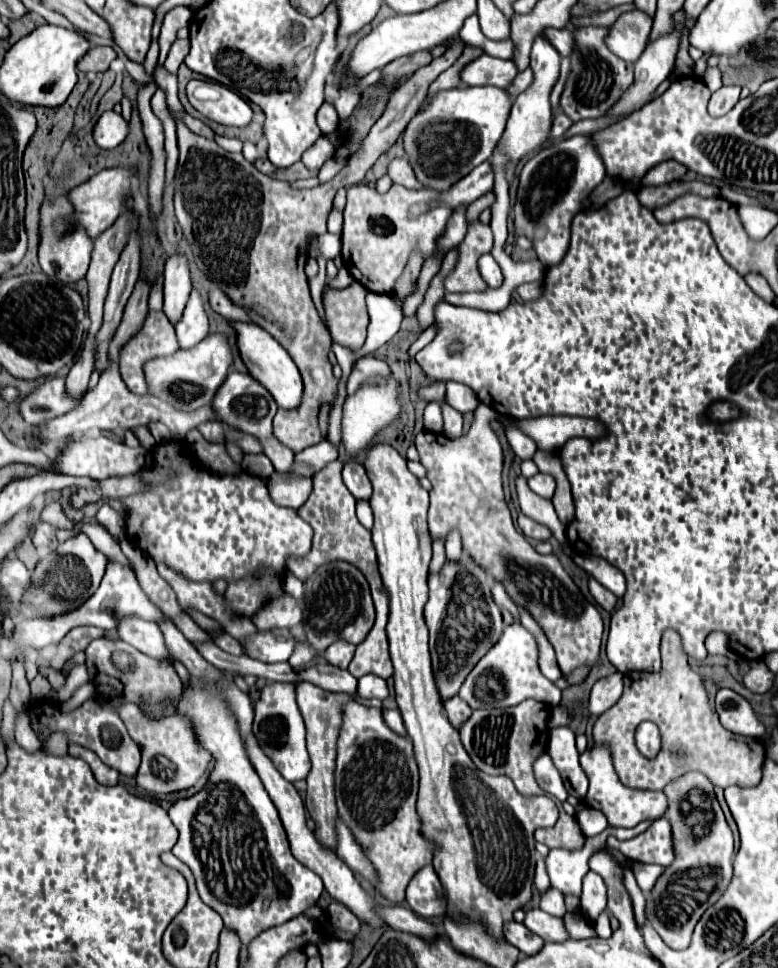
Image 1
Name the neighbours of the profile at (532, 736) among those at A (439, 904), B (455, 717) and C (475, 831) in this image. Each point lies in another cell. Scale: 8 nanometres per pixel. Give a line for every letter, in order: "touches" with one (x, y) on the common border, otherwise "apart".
A: apart
B: touches (466, 720)
C: touches (492, 774)

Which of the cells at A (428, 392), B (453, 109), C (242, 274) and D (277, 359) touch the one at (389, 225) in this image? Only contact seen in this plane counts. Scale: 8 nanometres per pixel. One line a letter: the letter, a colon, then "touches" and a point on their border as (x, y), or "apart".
A: apart
B: touches (457, 181)
C: touches (356, 183)
D: apart

